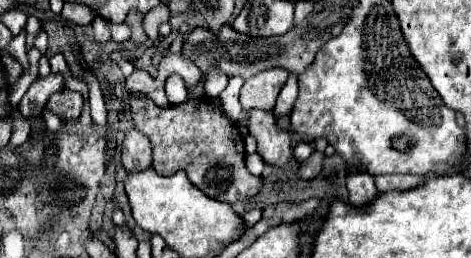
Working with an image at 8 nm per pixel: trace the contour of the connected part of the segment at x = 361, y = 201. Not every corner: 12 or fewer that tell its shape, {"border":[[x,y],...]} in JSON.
{"border":[[347,173],[351,205],[377,197],[375,179],[367,173]]}

